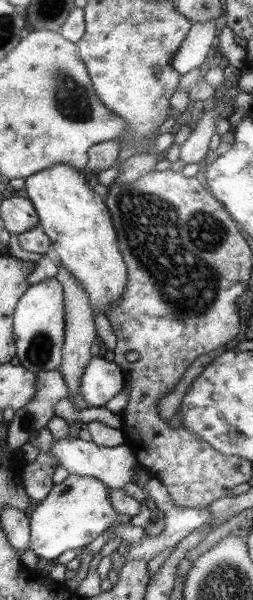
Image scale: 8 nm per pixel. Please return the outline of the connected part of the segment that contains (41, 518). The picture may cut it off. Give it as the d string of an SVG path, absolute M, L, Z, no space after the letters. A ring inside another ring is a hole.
M68 475L52 487L44 500L38 501L30 515L31 549L49 562L72 548L83 548L100 534L112 527L112 523L130 523L127 515L120 514L110 502L109 487L93 476Z

